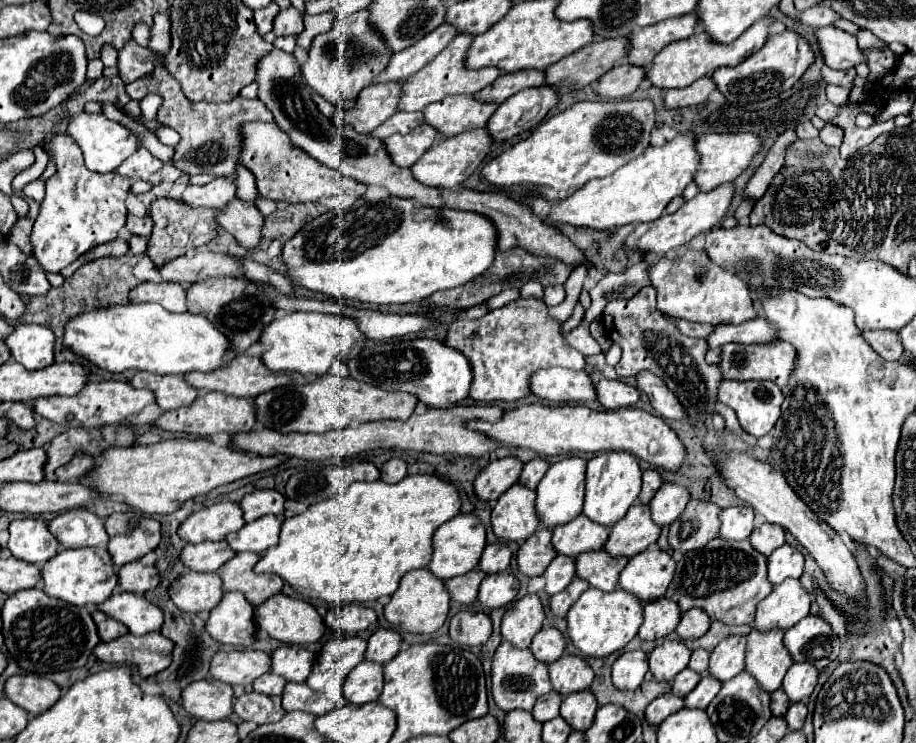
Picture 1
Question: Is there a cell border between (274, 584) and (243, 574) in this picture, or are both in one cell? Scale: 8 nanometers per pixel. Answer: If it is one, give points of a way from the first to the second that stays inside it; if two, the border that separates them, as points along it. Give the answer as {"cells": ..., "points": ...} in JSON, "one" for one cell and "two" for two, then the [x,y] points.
{"cells":"one","points":[[259,583]]}

